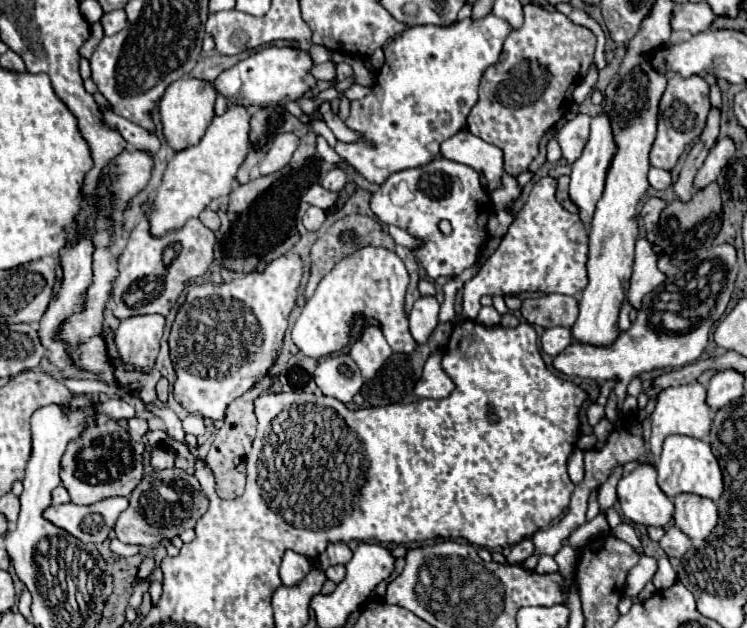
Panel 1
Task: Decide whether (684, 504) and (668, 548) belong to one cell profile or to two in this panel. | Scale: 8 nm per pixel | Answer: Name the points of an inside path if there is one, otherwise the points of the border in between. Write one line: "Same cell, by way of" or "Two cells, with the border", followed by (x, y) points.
Two cells, with the border (675, 525), (677, 525), (683, 532), (685, 532), (685, 534), (687, 534), (689, 538), (692, 538), (693, 542)

